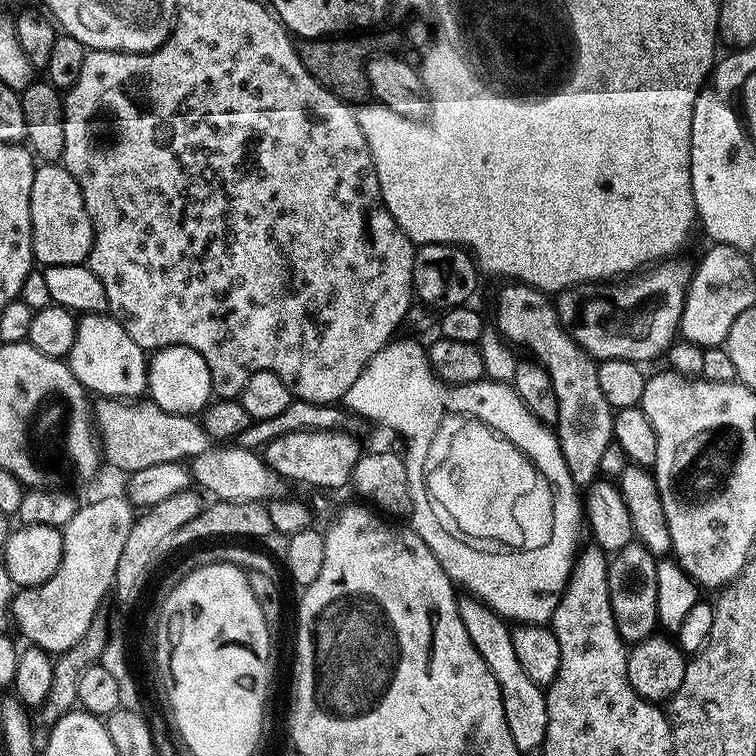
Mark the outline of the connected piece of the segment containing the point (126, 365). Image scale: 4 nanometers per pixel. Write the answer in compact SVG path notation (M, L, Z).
M84 314L76 321L76 333L74 334L74 346L70 346L66 357L68 369L74 374L74 378L78 378L78 382L89 393L95 394L97 397L109 398L140 398L147 393L148 390L148 360L146 359L145 349L138 346L138 342L134 342L134 338L130 338L130 334L126 334L126 330L117 322L115 318L108 314Z

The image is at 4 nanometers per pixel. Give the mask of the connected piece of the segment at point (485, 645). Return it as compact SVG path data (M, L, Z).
M468 594L465 597L465 600L463 597L458 603L458 614L462 618L462 626L466 626L466 634L470 634L470 642L474 642L478 654L482 654L482 662L486 662L486 666L490 666L490 674L494 674L494 678L498 682L498 690L502 694L502 710L506 710L506 726L510 726L514 746L518 746L521 754L528 754L535 748L536 751L543 749L548 725L548 698L545 689L535 684L526 671L522 670L522 665L518 662L518 657L514 652L513 629L510 627L509 621L498 615L493 608L482 603L481 600L477 600L475 596Z

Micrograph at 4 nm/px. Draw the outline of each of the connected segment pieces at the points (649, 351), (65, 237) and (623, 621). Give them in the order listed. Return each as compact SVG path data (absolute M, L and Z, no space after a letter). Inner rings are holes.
M672 258L667 262L660 262L655 266L645 267L643 270L637 271L635 274L629 275L627 278L617 279L615 282L593 282L590 284L578 284L575 288L564 289L564 291L559 293L554 300L554 307L557 314L560 315L561 324L567 328L569 336L575 340L576 345L584 349L584 351L597 362L602 360L634 360L637 362L645 362L644 360L652 360L655 358L655 356L663 357L677 339L680 330L682 310L684 309L684 295L688 293L688 284L691 283L693 275L690 268L687 268L687 266L684 264L679 264L678 261L679 259Z
M44 162L34 174L34 186L30 186L30 222L32 223L32 254L40 266L70 266L82 264L92 253L92 219L78 182L60 162Z
M639 542L618 550L608 561L608 597L614 610L618 634L629 645L636 645L657 631L656 599L658 598L657 557Z

